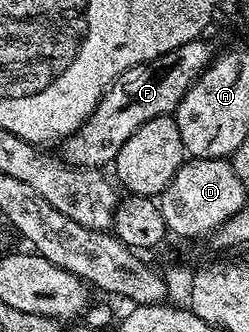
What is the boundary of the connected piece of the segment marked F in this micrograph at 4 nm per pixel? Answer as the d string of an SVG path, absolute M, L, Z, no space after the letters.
M204 37L196 38L194 42L183 44L150 62L135 64L135 68L127 68L127 72L120 74L109 85L89 119L72 136L64 139L63 161L66 165L96 170L105 168L108 162L109 165L116 163L119 148L131 140L131 132L135 132L135 128L164 114L172 115L215 57L215 50L205 41Z

